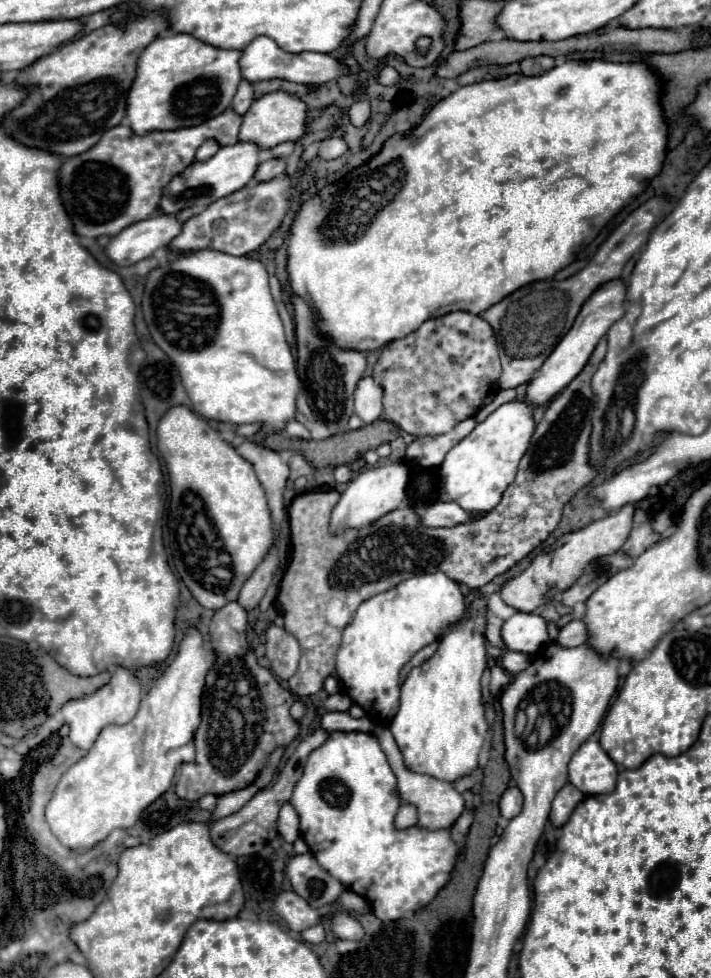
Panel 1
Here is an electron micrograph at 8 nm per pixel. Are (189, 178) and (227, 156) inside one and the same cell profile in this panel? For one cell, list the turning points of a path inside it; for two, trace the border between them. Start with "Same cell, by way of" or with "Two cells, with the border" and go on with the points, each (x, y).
Same cell, by way of (208, 171)

